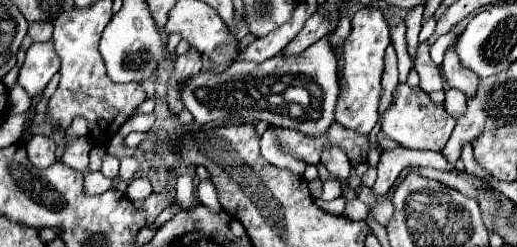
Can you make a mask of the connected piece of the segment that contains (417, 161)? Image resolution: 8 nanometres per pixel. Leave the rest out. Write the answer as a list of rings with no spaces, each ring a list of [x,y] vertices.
[[[394,148],[386,150],[378,162],[378,178],[372,186],[376,196],[386,196],[388,190],[394,186],[400,172],[408,166],[432,166],[440,170],[456,170],[448,162],[444,162],[444,156],[440,152],[408,152],[406,148]]]

